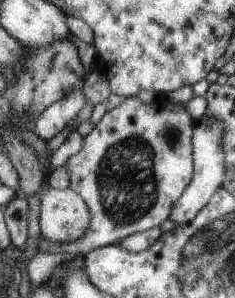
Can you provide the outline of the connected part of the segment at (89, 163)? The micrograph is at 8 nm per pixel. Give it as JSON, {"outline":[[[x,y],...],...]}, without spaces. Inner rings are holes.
{"outline":[[[126,97],[125,100],[117,107],[107,111],[102,119],[95,125],[95,130],[83,138],[83,146],[80,151],[73,155],[67,162],[67,170],[71,172],[71,189],[78,192],[83,200],[87,201],[87,206],[91,211],[91,224],[86,235],[79,240],[75,240],[70,243],[58,243],[53,240],[47,240],[42,234],[38,238],[37,251],[53,252],[53,253],[68,253],[74,256],[89,254],[92,250],[97,250],[102,246],[107,246],[109,243],[116,244],[121,243],[122,240],[129,238],[132,234],[151,230],[152,228],[160,227],[165,220],[168,220],[171,213],[174,211],[175,205],[178,200],[182,198],[183,193],[188,189],[191,181],[194,179],[194,130],[197,120],[193,119],[193,116],[189,114],[189,110],[185,108],[184,103],[169,102],[168,99],[160,98],[153,102],[143,102],[139,98]]]}

